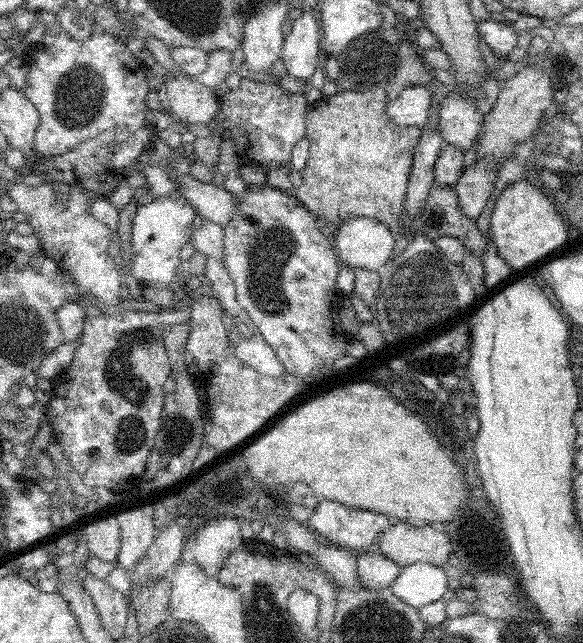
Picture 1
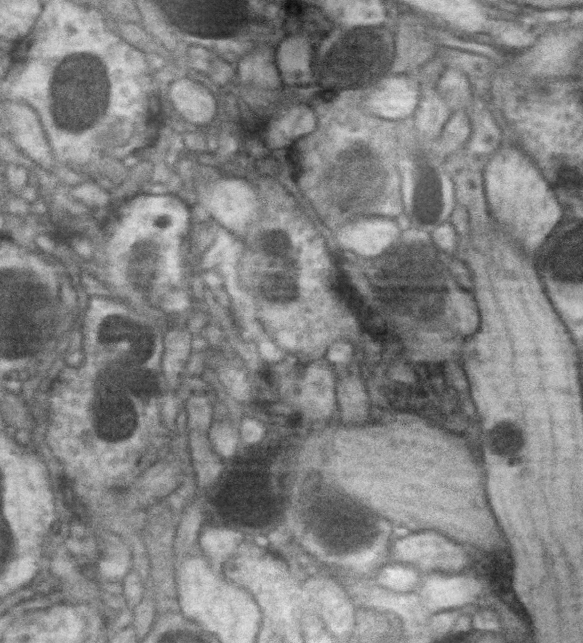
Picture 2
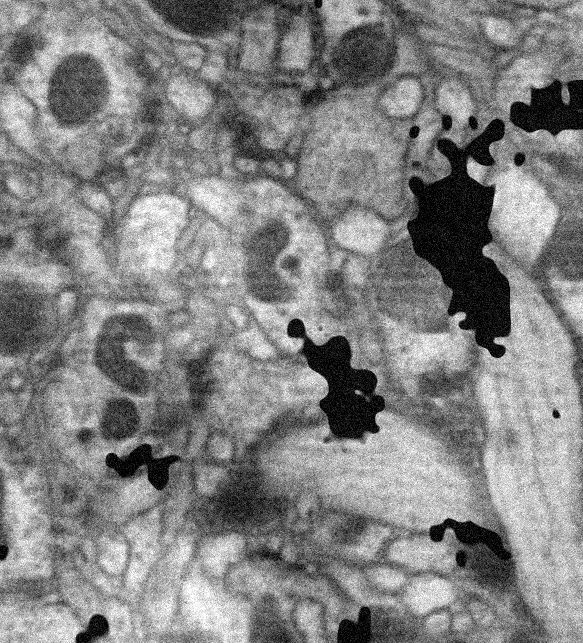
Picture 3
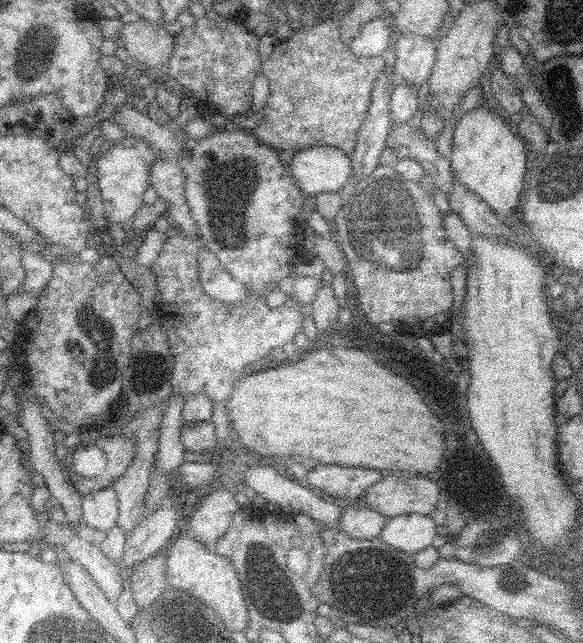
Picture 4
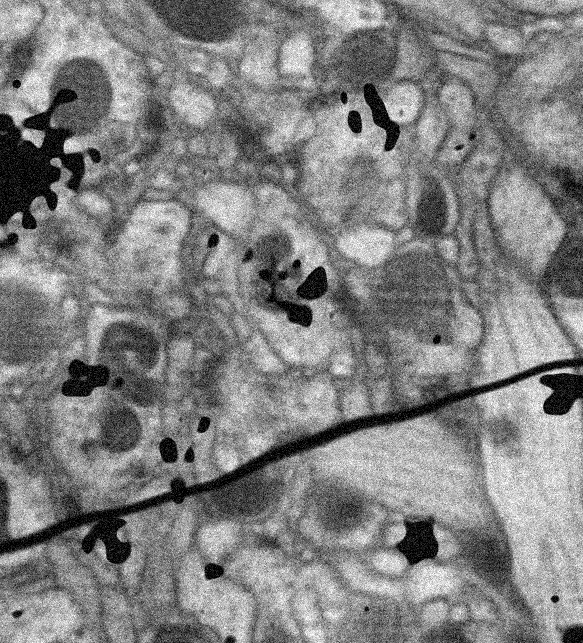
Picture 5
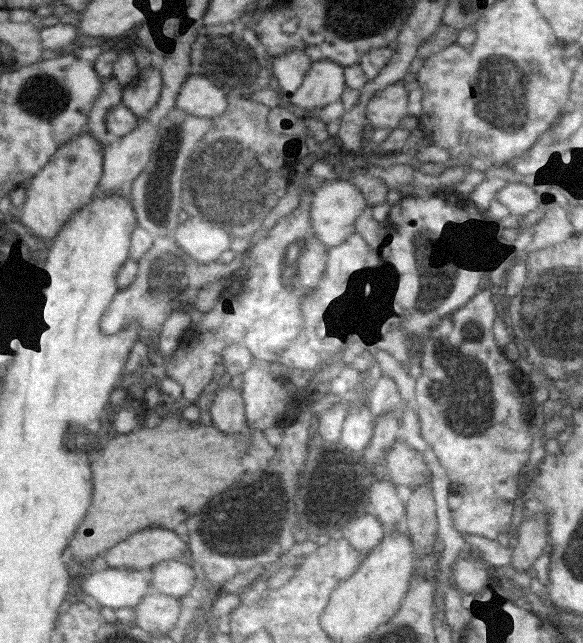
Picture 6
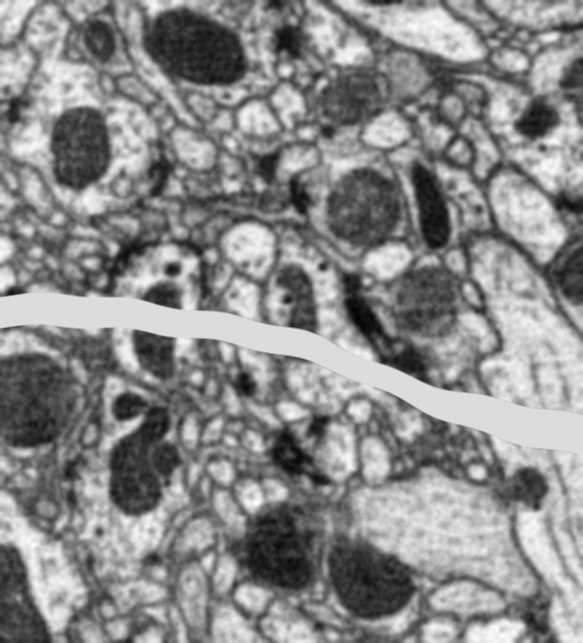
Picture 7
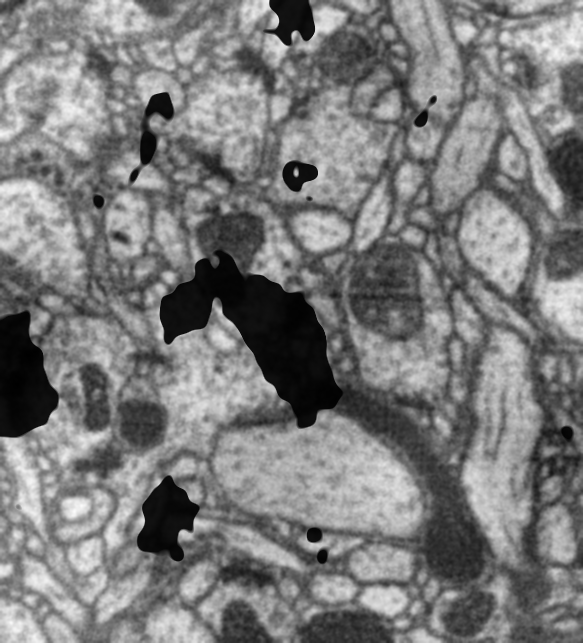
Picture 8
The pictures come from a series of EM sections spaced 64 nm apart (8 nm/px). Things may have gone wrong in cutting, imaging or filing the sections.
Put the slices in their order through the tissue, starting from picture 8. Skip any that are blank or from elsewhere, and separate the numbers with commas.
8, 4, 1, 3, 5, 2, 7, 6

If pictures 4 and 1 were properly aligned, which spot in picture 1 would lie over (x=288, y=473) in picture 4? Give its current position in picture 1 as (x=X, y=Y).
(x=295, y=512)

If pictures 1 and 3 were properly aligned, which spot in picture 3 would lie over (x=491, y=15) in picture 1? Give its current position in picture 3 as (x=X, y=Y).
(x=487, y=7)

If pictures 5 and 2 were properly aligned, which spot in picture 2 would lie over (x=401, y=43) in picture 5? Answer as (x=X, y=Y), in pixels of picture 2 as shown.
(x=400, y=39)

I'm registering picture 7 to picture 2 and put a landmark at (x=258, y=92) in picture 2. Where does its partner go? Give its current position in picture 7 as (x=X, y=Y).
(x=257, y=134)

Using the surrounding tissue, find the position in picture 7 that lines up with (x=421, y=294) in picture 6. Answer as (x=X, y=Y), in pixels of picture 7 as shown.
(x=173, y=367)

